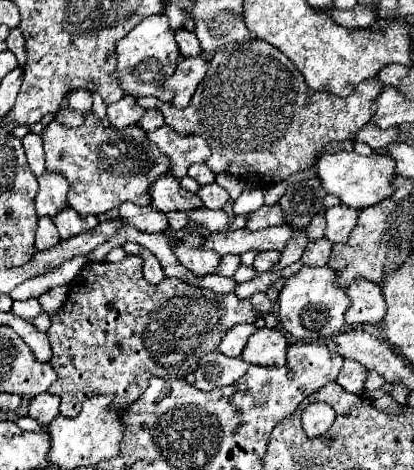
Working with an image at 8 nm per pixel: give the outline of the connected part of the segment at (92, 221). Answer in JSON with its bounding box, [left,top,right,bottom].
[54,207,98,239]

